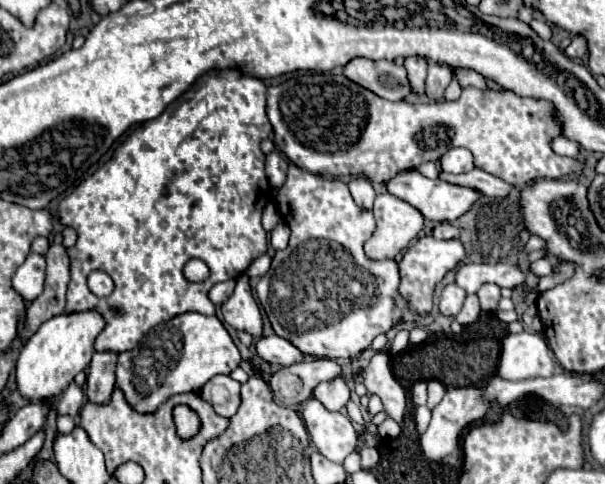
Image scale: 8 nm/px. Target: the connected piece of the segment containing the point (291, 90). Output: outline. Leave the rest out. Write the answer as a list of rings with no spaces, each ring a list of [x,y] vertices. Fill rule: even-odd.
[[[305,73],[305,75],[297,75],[297,77],[291,77],[279,85],[273,85],[267,89],[267,119],[273,127],[273,133],[275,133],[275,145],[279,147],[279,151],[285,153],[285,157],[295,163],[297,167],[301,169],[307,169],[315,175],[329,175],[329,177],[365,177],[369,179],[371,183],[387,183],[389,179],[393,179],[397,173],[401,171],[411,171],[415,167],[419,167],[421,163],[425,161],[437,161],[445,155],[447,149],[453,149],[453,147],[465,147],[473,153],[475,157],[475,167],[495,175],[495,177],[501,177],[517,187],[523,187],[527,183],[533,183],[535,179],[563,179],[567,175],[581,175],[583,169],[585,169],[585,163],[581,159],[575,159],[575,157],[563,157],[563,155],[557,155],[553,149],[551,149],[551,141],[555,137],[561,135],[561,123],[557,119],[557,111],[553,109],[553,105],[549,105],[549,101],[545,99],[533,99],[533,97],[519,97],[515,95],[513,91],[507,91],[507,89],[463,89],[461,97],[457,101],[433,101],[433,103],[407,103],[407,101],[397,101],[397,103],[391,103],[387,99],[381,99],[379,95],[371,93],[369,89],[349,81],[343,73]]]

